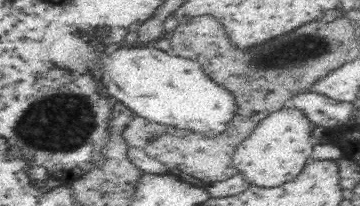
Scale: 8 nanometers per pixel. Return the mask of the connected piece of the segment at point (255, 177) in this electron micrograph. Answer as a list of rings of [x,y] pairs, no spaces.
[[[297,104],[293,107],[283,106],[271,112],[269,116],[265,116],[263,120],[259,120],[249,137],[240,142],[232,157],[233,165],[250,184],[267,188],[281,186],[304,172],[304,167],[311,160],[312,151],[318,144],[312,134],[314,127]]]

